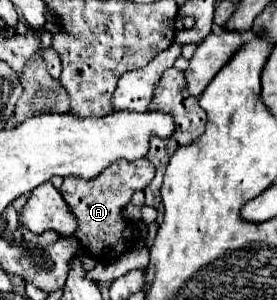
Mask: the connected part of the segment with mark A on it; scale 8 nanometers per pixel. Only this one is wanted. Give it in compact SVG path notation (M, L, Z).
M116 160L108 168L104 168L96 178L78 178L70 176L64 178L64 184L60 188L60 194L72 208L76 220L78 220L78 230L76 238L86 246L98 260L110 260L112 256L122 256L130 244L132 244L132 226L124 220L122 208L128 204L132 194L136 190L144 190L150 180L154 178L154 166L146 160Z

